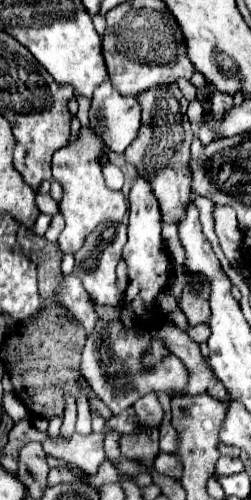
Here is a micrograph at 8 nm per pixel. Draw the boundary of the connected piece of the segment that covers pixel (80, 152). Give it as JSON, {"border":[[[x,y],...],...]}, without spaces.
{"border":[[[82,126],[76,140],[68,142],[60,148],[52,158],[52,176],[64,186],[64,194],[60,200],[60,212],[66,220],[66,228],[62,230],[58,244],[64,254],[76,254],[90,232],[96,230],[98,224],[104,222],[120,222],[128,210],[126,198],[122,192],[112,192],[106,188],[102,178],[102,152],[104,138],[96,128]]]}

